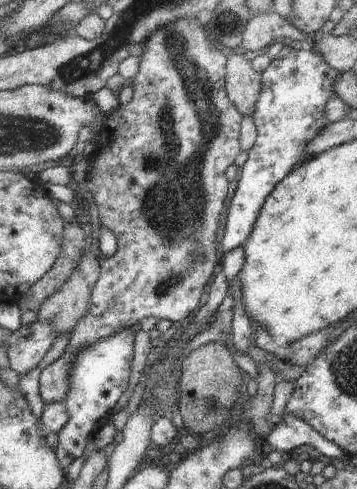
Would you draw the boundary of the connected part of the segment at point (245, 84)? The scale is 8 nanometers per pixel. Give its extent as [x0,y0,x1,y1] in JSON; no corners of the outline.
[228,49,263,116]

